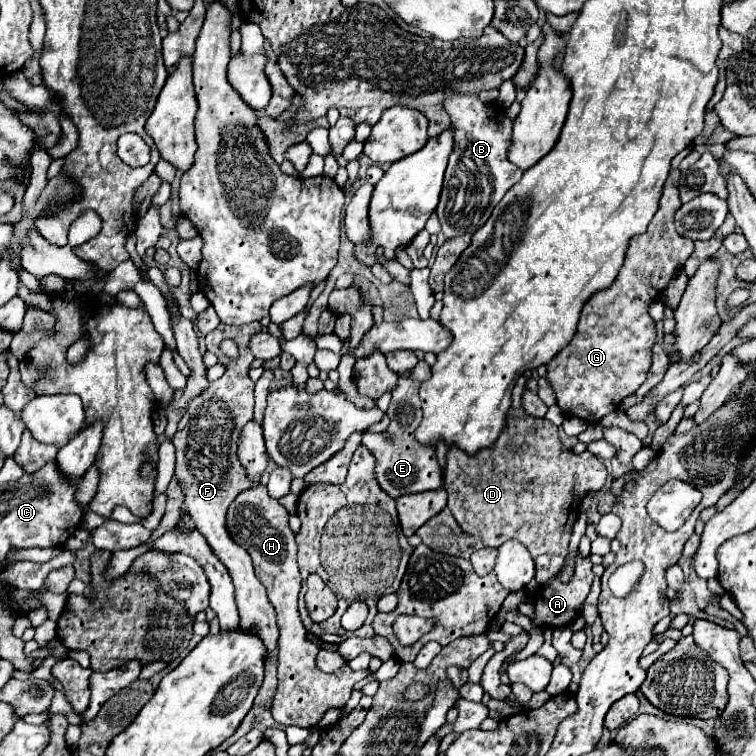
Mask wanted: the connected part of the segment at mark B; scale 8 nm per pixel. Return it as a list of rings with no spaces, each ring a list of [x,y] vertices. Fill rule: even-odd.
[[[454,95],[444,99],[444,107],[454,123],[454,151],[448,161],[444,187],[438,203],[442,233],[446,239],[474,233],[488,219],[504,193],[520,181],[522,171],[508,161],[512,119],[502,117],[502,109],[482,103],[476,95]]]

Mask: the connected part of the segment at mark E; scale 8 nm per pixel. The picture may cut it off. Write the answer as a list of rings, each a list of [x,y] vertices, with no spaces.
[[[400,377],[398,387],[392,391],[390,407],[386,411],[386,415],[390,415],[388,429],[382,433],[364,433],[362,437],[362,445],[368,447],[376,457],[376,479],[392,499],[398,499],[400,495],[408,493],[422,493],[442,487],[442,469],[436,459],[436,449],[430,443],[422,445],[414,439],[414,429],[422,421],[418,387],[418,381]]]

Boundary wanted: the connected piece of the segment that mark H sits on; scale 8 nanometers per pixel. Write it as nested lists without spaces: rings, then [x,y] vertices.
[[[264,485],[242,491],[228,509],[226,519],[232,539],[242,545],[252,561],[258,579],[266,585],[268,597],[278,613],[280,627],[280,661],[278,661],[278,689],[272,701],[272,717],[282,725],[314,727],[324,711],[330,707],[342,707],[352,695],[356,683],[366,677],[366,671],[354,671],[348,665],[336,673],[322,673],[316,665],[318,645],[306,641],[306,629],[298,613],[298,591],[300,591],[300,573],[296,565],[296,533],[288,527],[288,511],[280,505],[278,499],[268,495]]]

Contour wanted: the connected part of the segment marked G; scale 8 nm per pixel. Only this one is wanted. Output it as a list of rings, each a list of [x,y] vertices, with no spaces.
[[[678,169],[668,175],[660,197],[660,207],[650,221],[648,231],[630,239],[618,277],[608,289],[602,289],[588,299],[580,313],[574,339],[548,363],[546,377],[556,393],[556,403],[568,417],[598,423],[646,379],[652,357],[650,349],[656,343],[656,329],[654,319],[648,315],[648,303],[660,297],[676,269],[680,269],[694,251],[694,243],[678,235],[674,229],[674,215],[682,205],[678,199],[678,179]]]

